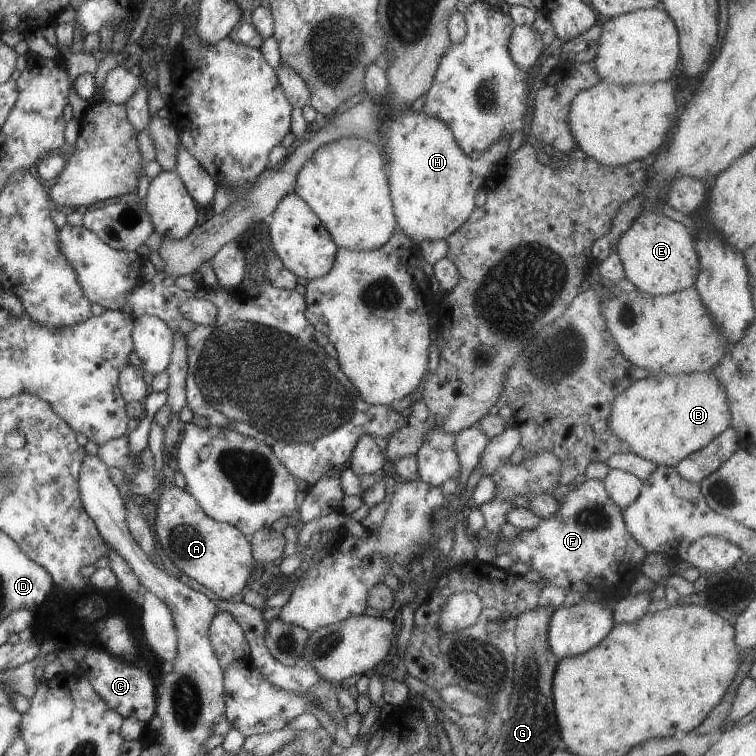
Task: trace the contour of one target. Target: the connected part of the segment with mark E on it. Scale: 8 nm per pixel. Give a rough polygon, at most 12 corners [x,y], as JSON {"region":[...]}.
{"region":[[657,212],[615,245],[624,277],[650,295],[694,286],[694,235]]}

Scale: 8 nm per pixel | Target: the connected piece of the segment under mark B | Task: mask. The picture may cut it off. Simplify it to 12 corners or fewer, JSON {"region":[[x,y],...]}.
{"region":[[711,372],[647,376],[615,395],[609,430],[675,466],[729,427]]}

